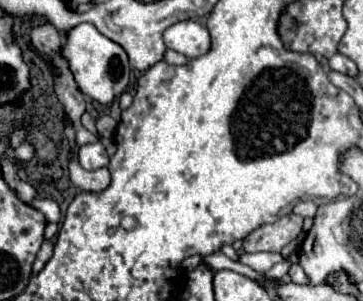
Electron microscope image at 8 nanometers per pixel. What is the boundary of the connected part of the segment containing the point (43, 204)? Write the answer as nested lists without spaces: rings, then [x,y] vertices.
[[[35,197],[29,205],[33,209],[37,209],[37,211],[41,211],[45,215],[47,223],[59,223],[61,213],[59,213],[59,205],[53,199],[49,199],[49,197]]]

